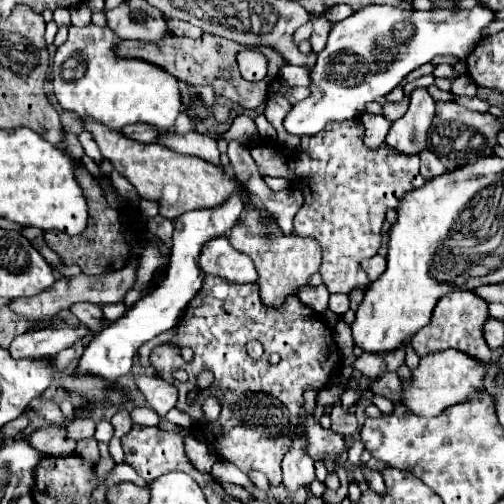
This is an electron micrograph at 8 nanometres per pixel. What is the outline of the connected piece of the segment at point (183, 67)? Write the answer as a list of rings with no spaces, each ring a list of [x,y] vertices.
[[[168,33],[158,45],[156,43],[148,43],[148,41],[120,41],[114,51],[118,57],[128,57],[128,59],[144,59],[148,63],[154,63],[158,67],[162,67],[164,71],[168,71],[170,75],[178,77],[180,81],[188,81],[190,85],[214,85],[216,95],[226,97],[230,101],[240,103],[246,109],[256,109],[268,93],[268,85],[272,79],[278,77],[278,69],[284,65],[284,59],[276,53],[276,51],[268,51],[266,47],[258,47],[258,51],[268,59],[268,75],[262,81],[246,81],[240,71],[238,71],[238,63],[236,63],[236,55],[240,51],[248,49],[246,45],[228,41],[228,39],[220,39],[216,35],[202,35],[198,41],[190,41],[190,39],[182,39],[176,37],[172,33]]]

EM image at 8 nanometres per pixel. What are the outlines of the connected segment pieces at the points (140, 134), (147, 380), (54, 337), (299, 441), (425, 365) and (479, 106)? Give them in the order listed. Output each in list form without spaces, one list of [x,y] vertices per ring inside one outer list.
[[[136,123],[136,125],[132,125],[132,127],[124,127],[122,133],[124,133],[128,139],[134,139],[134,141],[138,141],[138,143],[152,143],[152,141],[156,141],[156,135],[158,135],[158,131],[156,131],[154,127],[144,125],[144,123]]]
[[[138,375],[136,385],[158,415],[166,415],[166,411],[170,411],[178,399],[176,389],[158,375]]]
[[[58,325],[46,327],[40,331],[24,333],[12,341],[8,347],[14,359],[38,359],[38,357],[56,357],[62,349],[72,347],[78,339],[90,335],[84,325]]]
[[[296,437],[292,449],[282,461],[282,485],[288,491],[298,491],[306,489],[314,479],[314,463],[304,451],[304,439]]]
[[[440,351],[432,353],[424,359],[420,359],[418,369],[412,371],[412,379],[408,383],[402,383],[404,395],[402,403],[424,417],[434,417],[440,411],[444,411],[450,405],[464,403],[468,397],[476,391],[484,389],[484,379],[488,375],[490,363],[480,363],[478,359],[468,359],[468,355],[460,355],[460,351]]]
[[[458,97],[456,103],[472,109],[472,111],[488,111],[488,107],[490,107],[490,105],[488,105],[486,101],[482,101],[480,97],[472,97],[472,99],[470,99],[470,97]]]

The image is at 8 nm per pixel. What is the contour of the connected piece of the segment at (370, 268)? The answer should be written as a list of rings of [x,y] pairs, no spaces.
[[[374,255],[362,263],[362,269],[366,271],[370,281],[376,281],[380,277],[380,273],[384,273],[384,269],[386,269],[386,257]]]

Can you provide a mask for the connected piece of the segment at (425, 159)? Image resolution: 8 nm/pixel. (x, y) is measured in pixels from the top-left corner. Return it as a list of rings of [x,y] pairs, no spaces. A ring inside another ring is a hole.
[[[428,149],[420,151],[420,161],[422,161],[420,173],[422,173],[422,177],[426,181],[430,181],[430,179],[434,179],[434,177],[438,177],[438,175],[442,175],[446,171],[446,167]]]

